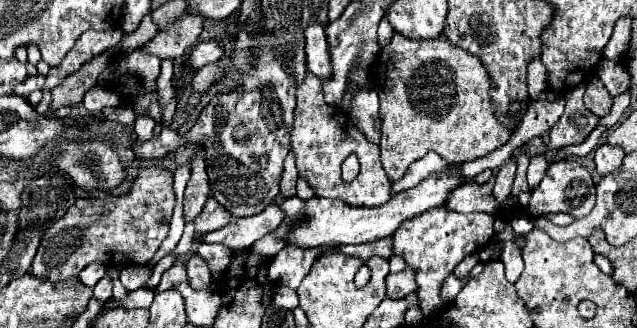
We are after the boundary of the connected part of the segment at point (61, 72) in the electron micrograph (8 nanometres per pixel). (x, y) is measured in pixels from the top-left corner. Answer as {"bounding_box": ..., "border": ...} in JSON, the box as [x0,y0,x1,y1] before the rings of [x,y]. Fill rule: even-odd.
{"bounding_box":[41,27,123,91],"border":[[[113,27],[113,29],[107,29],[107,31],[85,31],[77,39],[73,51],[69,51],[69,55],[65,55],[61,65],[51,69],[51,73],[47,75],[41,91],[51,91],[57,83],[61,83],[63,77],[75,73],[89,59],[115,49],[119,45],[121,37],[123,37],[121,27]]]}

